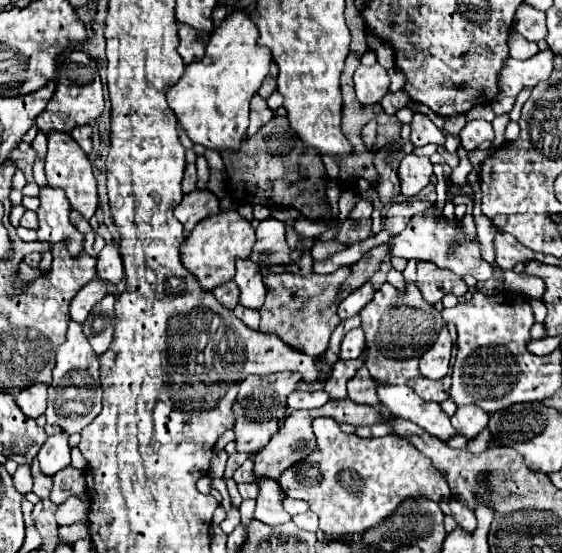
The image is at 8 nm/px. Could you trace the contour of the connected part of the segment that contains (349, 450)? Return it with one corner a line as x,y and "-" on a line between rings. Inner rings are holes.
315,418
315,436
317,452
299,462
299,466
285,470
279,484
289,498
301,498
309,504
319,516
319,528
329,536
367,530
367,526
387,518
403,498
415,498
415,494
423,494
433,502
447,502
451,498
439,470
407,438
397,434
383,438
351,436
341,432
333,418
-
383,448
393,450
393,458
389,460
387,456
387,462
381,458
383,452
379,452

